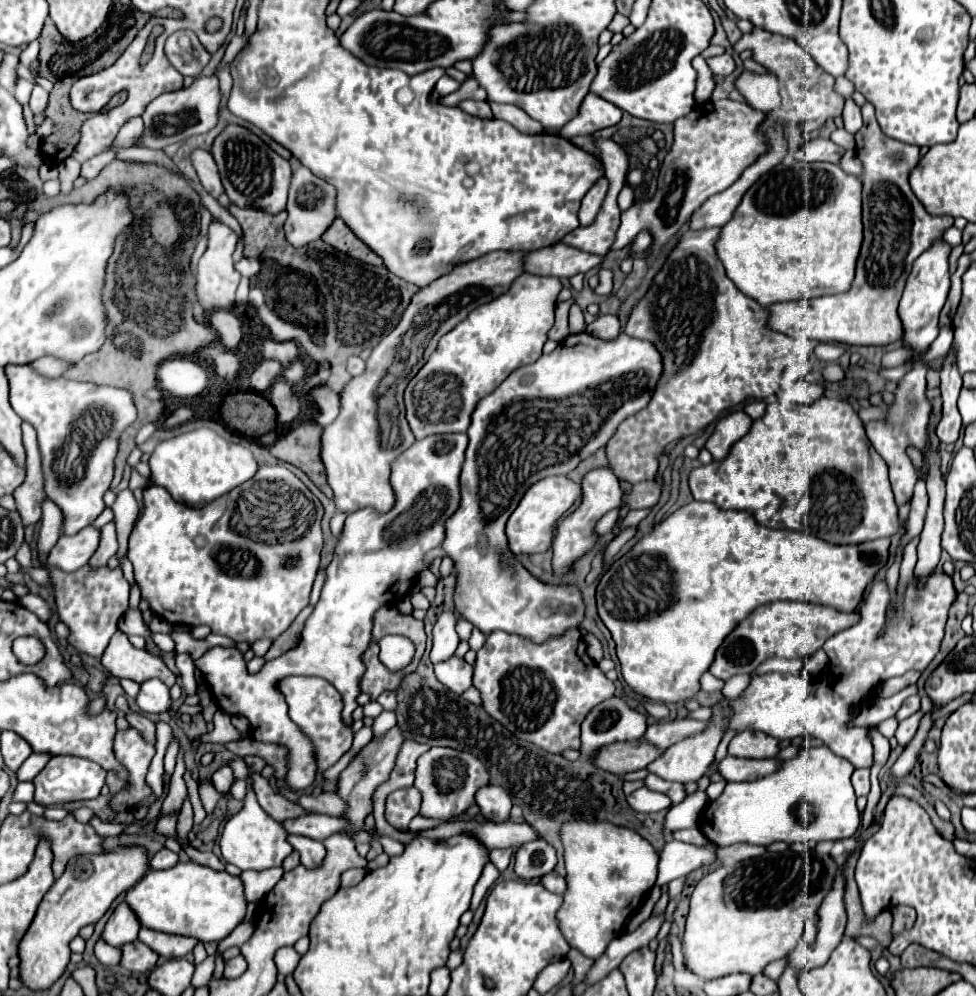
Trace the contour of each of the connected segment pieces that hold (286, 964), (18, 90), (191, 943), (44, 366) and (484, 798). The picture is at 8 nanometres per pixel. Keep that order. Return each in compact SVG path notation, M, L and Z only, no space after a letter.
M290 946L290 948L280 948L274 956L274 962L276 962L276 968L280 974L288 976L294 972L294 968L298 966L300 962L300 954Z
M18 78L18 80L16 80L16 86L14 86L14 96L16 96L16 100L18 100L20 104L28 104L32 88L34 88L32 82L28 82L28 80L24 80L24 78Z
M142 928L138 934L138 940L150 946L154 952L158 952L164 958L184 958L192 948L198 944L198 940L188 936L172 935L163 932L154 932L148 928Z
M46 356L46 358L40 358L40 360L32 362L32 366L34 366L40 374L44 374L44 376L48 376L48 378L58 378L58 376L62 376L62 372L64 372L70 364L68 364L68 362L62 362L62 360L56 360L56 358L52 358L52 356Z
M486 784L486 788L478 788L478 792L474 794L474 800L480 812L494 822L506 822L506 818L510 816L512 800L502 788L494 784Z

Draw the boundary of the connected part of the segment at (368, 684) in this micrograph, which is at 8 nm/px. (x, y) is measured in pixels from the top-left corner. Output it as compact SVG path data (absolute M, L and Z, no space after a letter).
M372 642L364 654L366 674L362 678L362 692L368 692L376 700L384 690L396 690L402 682L402 672L390 672L378 658L378 644Z

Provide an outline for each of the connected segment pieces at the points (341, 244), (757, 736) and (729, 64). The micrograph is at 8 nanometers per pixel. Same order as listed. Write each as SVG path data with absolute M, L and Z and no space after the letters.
M336 218L334 224L330 224L330 228L322 234L322 240L326 244L330 244L332 248L336 248L338 252L348 254L350 258L356 258L356 260L372 264L372 266L382 266L380 256L376 256L362 240L358 240L354 236L354 232L340 218Z
M738 732L728 744L728 754L738 758L776 758L778 750L778 740L762 732Z
M730 54L714 56L714 58L708 58L706 62L708 62L710 70L712 70L714 74L720 74L720 76L728 76L728 74L732 74L734 68L736 68L736 64L734 64L734 60L732 60Z

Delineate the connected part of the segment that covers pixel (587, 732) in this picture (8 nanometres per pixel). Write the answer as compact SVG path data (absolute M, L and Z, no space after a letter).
M612 696L596 704L582 722L582 758L592 758L604 744L638 740L646 732L646 714L630 708L624 698Z

